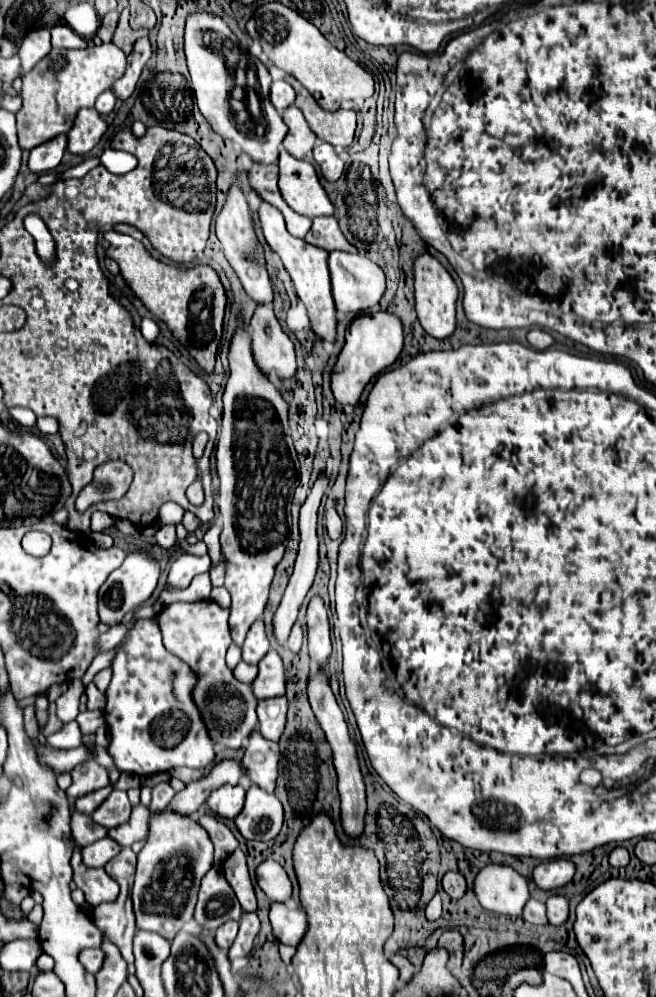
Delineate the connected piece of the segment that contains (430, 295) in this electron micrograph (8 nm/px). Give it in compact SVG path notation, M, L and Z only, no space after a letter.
M425 252L423 256L415 256L413 260L413 280L415 280L415 310L421 326L433 338L447 338L455 330L455 302L457 302L457 286L445 266Z

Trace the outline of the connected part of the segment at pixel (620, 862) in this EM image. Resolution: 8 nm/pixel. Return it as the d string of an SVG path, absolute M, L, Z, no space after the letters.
M621 846L613 848L611 854L609 854L609 864L615 866L615 868L623 868L623 866L627 866L627 864L629 864L629 852L627 852L625 848L621 848Z

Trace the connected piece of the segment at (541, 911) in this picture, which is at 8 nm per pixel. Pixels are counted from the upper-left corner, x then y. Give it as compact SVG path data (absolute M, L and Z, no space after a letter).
M529 898L527 904L525 904L525 908L523 908L523 918L525 918L527 922L531 922L531 924L539 924L539 926L547 924L545 904L543 904L543 902L537 902L537 900L533 900L533 898Z

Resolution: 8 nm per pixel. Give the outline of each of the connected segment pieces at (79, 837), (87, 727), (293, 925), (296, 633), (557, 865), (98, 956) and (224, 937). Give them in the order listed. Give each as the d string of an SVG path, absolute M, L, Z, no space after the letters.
M77 810L71 818L71 828L73 828L73 838L79 846L89 846L89 844L105 838L109 832L109 828L93 822L93 818L89 814L83 814Z
M91 710L81 712L81 714L77 716L77 722L79 722L83 734L93 734L93 732L97 732L99 726L105 724L103 714L101 714L101 712L95 712L95 710L93 710L93 712L91 712Z
M271 904L269 920L273 926L273 934L279 938L281 944L287 946L299 946L307 932L307 914L303 910L291 910L285 904Z
M299 622L293 626L293 630L291 630L291 636L289 636L289 648L293 650L293 652L299 652L301 650L301 642L303 642L303 630L301 630L301 626L299 626Z
M555 858L555 860L547 860L535 866L533 880L541 890L553 890L571 882L573 874L575 874L575 864L571 860Z
M101 948L83 950L83 952L79 954L79 960L81 960L81 964L85 966L87 972L95 974L95 972L99 972L99 968L103 966L103 950L101 950Z
M229 920L229 922L225 922L225 924L215 932L215 942L219 944L221 950L229 950L229 948L231 948L231 944L233 944L233 940L235 940L235 936L237 936L237 928L239 928L239 924L237 924L235 920Z

